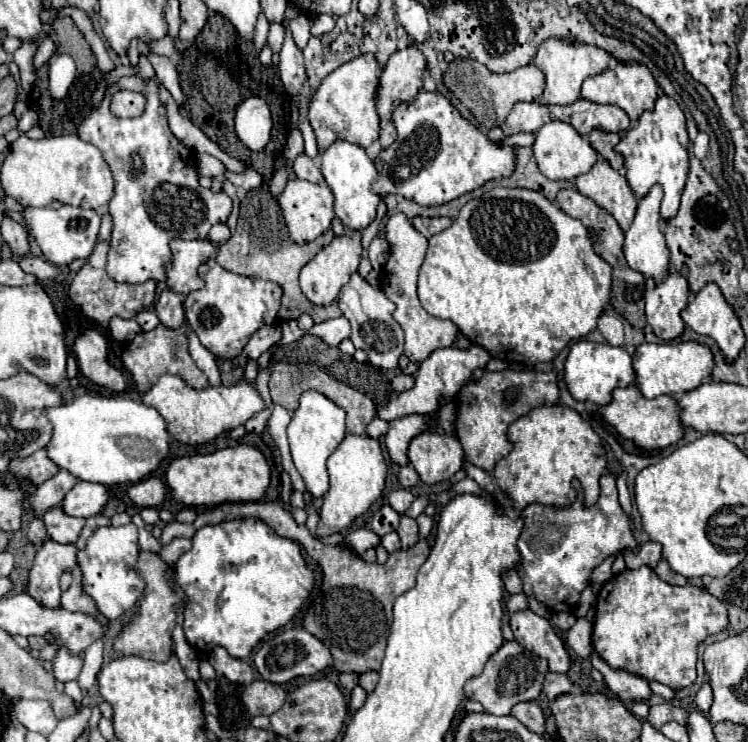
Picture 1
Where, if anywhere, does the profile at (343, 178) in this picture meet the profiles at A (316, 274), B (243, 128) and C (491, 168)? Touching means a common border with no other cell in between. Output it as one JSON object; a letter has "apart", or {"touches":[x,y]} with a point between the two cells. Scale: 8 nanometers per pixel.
{"A":{"touches":[353,229]},"B":"apart","C":{"touches":[375,181]}}

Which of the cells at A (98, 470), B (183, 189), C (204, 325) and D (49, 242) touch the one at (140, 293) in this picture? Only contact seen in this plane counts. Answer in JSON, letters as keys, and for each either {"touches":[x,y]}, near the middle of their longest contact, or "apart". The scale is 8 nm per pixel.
{"A":"apart","B":{"touches":[119,281]},"C":"apart","D":{"touches":[92,251]}}

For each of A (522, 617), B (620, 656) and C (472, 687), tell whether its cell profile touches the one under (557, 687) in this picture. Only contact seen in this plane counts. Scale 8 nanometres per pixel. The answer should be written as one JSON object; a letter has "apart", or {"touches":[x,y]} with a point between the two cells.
{"A":{"touches":[558,673]},"B":"apart","C":{"touches":[544,680]}}

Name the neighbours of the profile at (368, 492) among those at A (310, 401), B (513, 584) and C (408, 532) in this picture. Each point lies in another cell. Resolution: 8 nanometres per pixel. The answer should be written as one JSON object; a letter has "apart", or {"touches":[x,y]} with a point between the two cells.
{"A":{"touches":[326,464]},"B":"apart","C":"apart"}

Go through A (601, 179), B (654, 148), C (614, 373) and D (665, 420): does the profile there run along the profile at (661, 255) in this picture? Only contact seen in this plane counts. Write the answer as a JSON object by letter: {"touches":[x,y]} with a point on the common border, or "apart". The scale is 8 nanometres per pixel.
{"A":{"touches":[634,214]},"B":{"touches":[660,200]},"C":"apart","D":"apart"}

